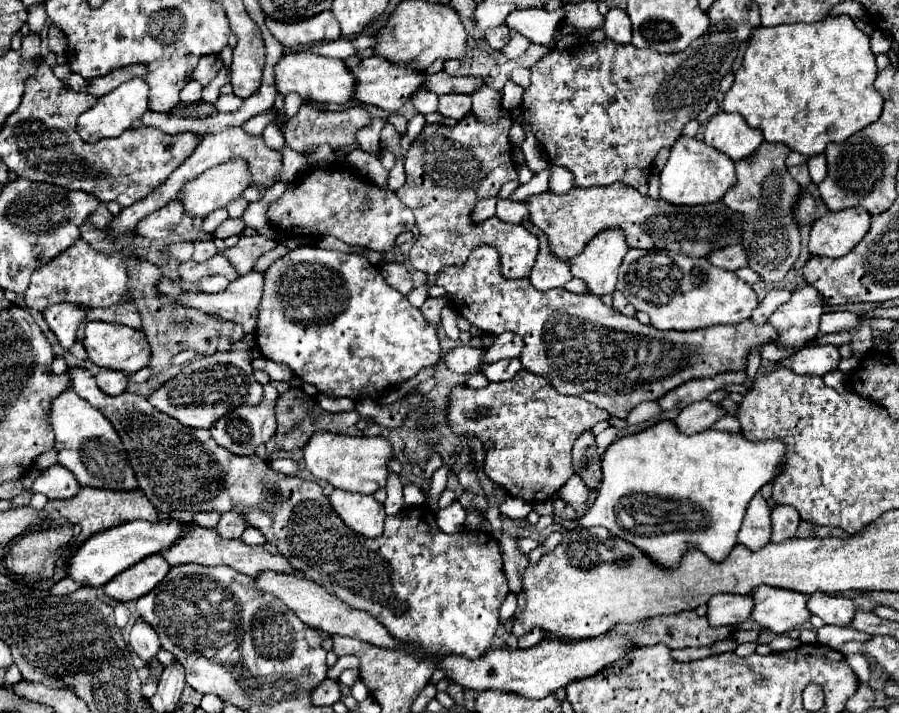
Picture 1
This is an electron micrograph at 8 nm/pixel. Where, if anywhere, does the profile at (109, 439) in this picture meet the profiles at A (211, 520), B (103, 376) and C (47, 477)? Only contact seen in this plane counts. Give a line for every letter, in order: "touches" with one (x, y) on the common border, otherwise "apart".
A: apart
B: apart
C: touches (71, 473)

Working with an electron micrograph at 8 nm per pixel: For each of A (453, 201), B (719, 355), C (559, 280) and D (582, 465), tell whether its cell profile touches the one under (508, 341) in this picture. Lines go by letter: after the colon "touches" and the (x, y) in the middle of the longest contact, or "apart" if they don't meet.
A: apart
B: touches (515, 333)
C: apart
D: apart

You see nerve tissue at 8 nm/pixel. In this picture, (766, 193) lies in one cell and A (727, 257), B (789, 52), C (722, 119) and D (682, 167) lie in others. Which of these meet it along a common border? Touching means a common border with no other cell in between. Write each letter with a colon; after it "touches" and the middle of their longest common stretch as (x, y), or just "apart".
A: touches (746, 254)
B: touches (779, 142)
C: touches (752, 153)
D: touches (734, 183)

